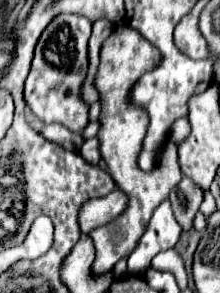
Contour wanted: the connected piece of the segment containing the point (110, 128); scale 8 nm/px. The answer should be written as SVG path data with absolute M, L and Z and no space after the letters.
M126 24L116 26L114 34L104 42L104 48L100 52L100 68L94 82L102 100L102 128L98 132L100 152L108 164L110 176L118 182L116 186L122 192L128 192L128 208L116 220L112 220L112 224L104 224L90 232L96 246L96 260L92 264L92 274L96 276L110 272L120 258L132 254L140 236L144 234L144 228L148 226L154 208L168 198L174 184L178 184L182 178L178 147L170 140L156 169L142 172L140 168L136 168L136 152L140 152L140 140L144 138L148 116L144 116L140 108L132 108L132 104L128 104L128 92L132 88L132 82L136 82L144 72L148 72L148 68L156 68L156 60L160 60L160 52L156 52L156 46L150 44L138 30Z

